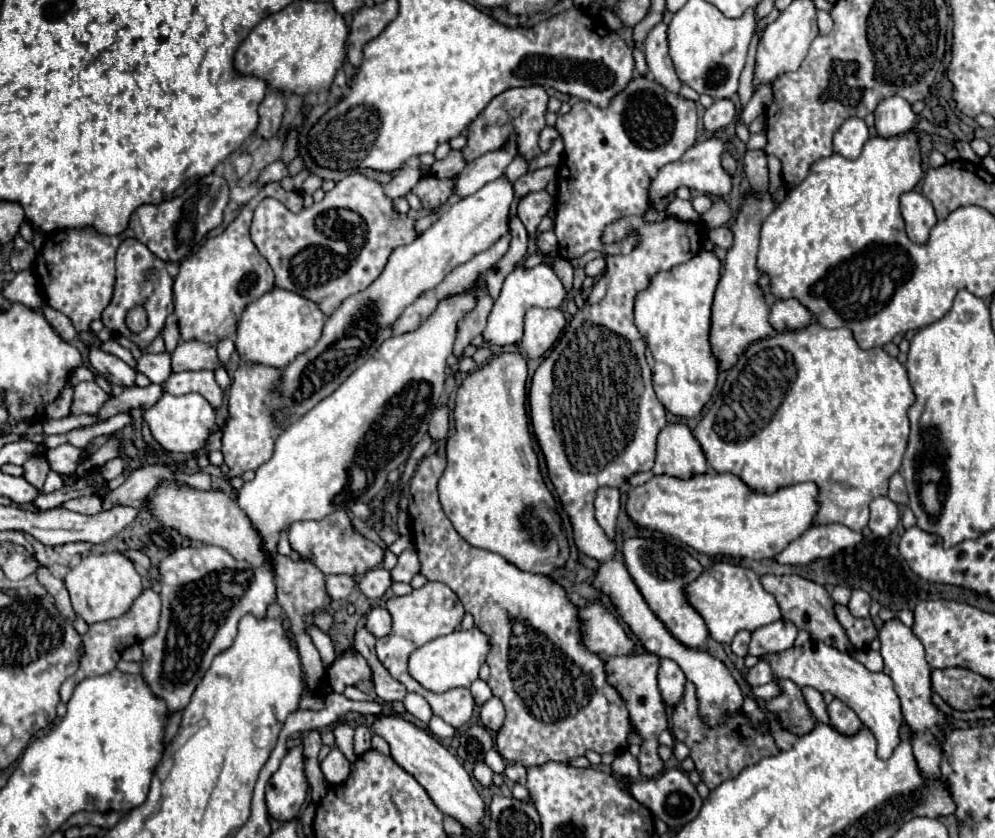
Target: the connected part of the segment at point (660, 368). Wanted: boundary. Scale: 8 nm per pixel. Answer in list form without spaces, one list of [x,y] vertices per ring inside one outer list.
[[[699,252],[689,262],[679,264],[671,270],[657,272],[649,286],[635,296],[635,326],[645,338],[649,350],[649,364],[653,370],[653,388],[659,402],[677,418],[695,418],[701,414],[703,406],[711,398],[711,392],[717,384],[717,360],[709,346],[709,330],[711,330],[711,304],[715,284],[721,276],[721,262],[713,252]]]

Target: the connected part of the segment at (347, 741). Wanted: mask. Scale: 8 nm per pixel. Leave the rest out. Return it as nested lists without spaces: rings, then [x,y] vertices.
[[[337,724],[333,728],[333,734],[335,734],[335,742],[339,746],[339,750],[345,754],[345,758],[353,764],[357,754],[353,752],[353,728],[347,726],[347,724]]]

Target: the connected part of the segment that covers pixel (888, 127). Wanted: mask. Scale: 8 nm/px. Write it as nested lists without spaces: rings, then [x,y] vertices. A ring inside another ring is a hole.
[[[891,96],[889,100],[883,100],[875,110],[875,130],[881,138],[895,138],[907,134],[917,116],[911,110],[911,104],[907,100],[901,100],[901,96]]]

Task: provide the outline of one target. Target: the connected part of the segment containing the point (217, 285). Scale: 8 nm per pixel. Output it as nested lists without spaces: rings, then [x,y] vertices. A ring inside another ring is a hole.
[[[271,182],[263,186],[257,192],[257,196],[241,208],[239,216],[225,228],[223,234],[209,238],[193,256],[185,258],[179,264],[179,274],[175,276],[175,284],[173,284],[173,304],[179,322],[179,332],[185,342],[199,340],[199,342],[215,344],[235,334],[245,306],[257,300],[259,296],[263,296],[265,292],[273,290],[275,286],[273,270],[269,262],[259,254],[259,250],[255,248],[249,236],[253,210],[267,196],[281,200],[295,214],[303,210],[301,192],[287,192],[277,182]]]

